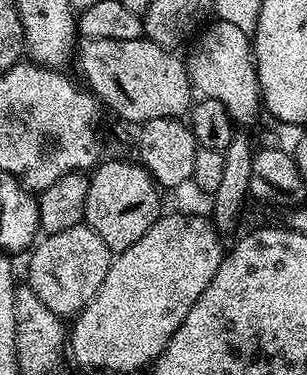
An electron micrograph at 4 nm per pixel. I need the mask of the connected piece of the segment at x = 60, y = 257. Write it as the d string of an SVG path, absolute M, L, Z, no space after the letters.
M86 223L44 235L30 249L29 255L31 261L27 264L25 283L60 318L78 316L80 310L91 301L93 294L101 290L101 282L105 282L105 274L109 274L113 259L109 246L105 246L105 242L101 242L100 236L88 228Z

